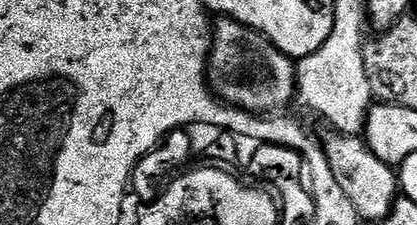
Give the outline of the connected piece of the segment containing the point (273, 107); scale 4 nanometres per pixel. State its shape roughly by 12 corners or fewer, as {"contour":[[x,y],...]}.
{"contour":[[219,19],[206,78],[216,97],[275,115],[297,65],[263,33]]}

